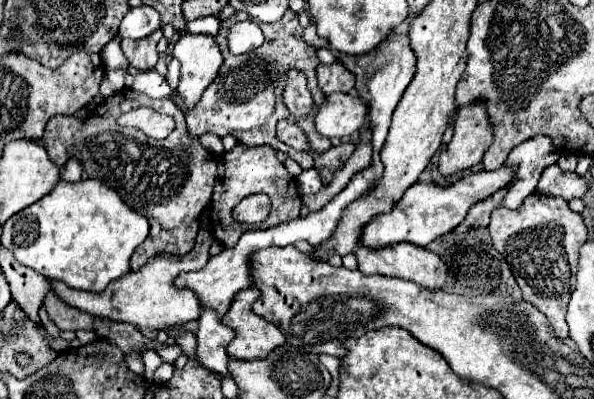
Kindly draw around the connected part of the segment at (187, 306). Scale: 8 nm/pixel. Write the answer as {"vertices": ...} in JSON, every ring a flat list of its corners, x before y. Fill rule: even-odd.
{"vertices":[[201,220,201,228,195,240,195,246,189,254,185,256,171,256,171,254,161,254,151,258,139,272,127,272,119,280,113,280,103,292,83,292,83,290,73,290,65,284,51,282,53,292,59,294,69,306,75,306,83,312,89,312,93,316,105,316,115,322,129,322,137,328,155,328,155,330,167,330,171,326,179,326,191,320,199,320,201,316,201,302,197,294,189,288,177,288,175,286,175,276,181,272,189,270,203,270,205,264,209,262,209,246,213,244,213,236,209,226]]}

